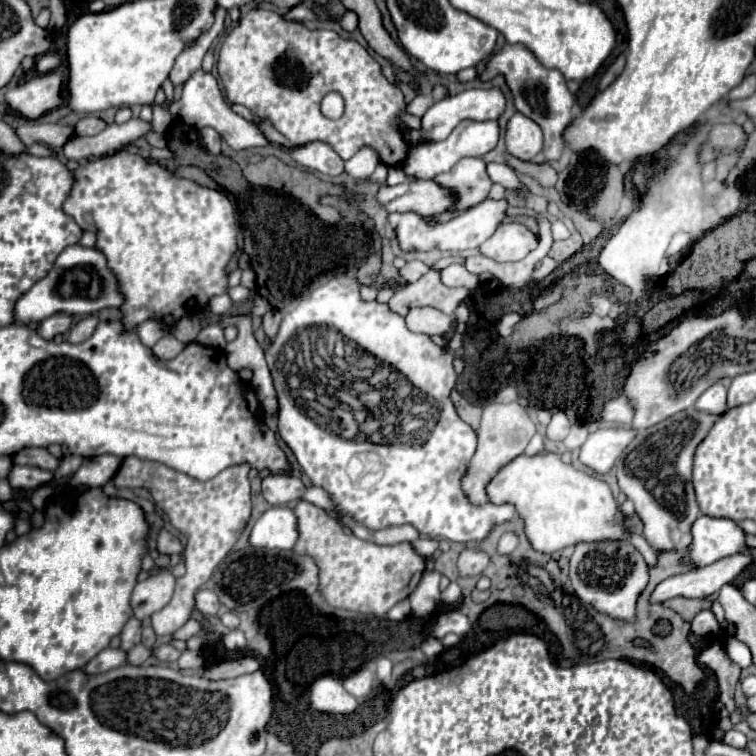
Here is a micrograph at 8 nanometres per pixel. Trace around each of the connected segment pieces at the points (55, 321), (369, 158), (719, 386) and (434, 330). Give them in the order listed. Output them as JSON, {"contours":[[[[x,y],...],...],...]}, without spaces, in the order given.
{"contours":[[[[55,313],[55,315],[51,315],[51,317],[47,317],[47,319],[43,319],[43,321],[39,323],[37,333],[39,333],[41,337],[45,337],[45,339],[53,339],[55,335],[65,333],[65,331],[71,327],[71,323],[73,323],[73,317],[71,317],[71,315]]],[[[361,149],[359,153],[355,153],[355,155],[345,163],[345,171],[347,171],[351,177],[355,177],[355,175],[371,175],[377,165],[379,165],[377,153],[375,153],[373,149]]],[[[715,383],[711,385],[695,403],[697,411],[705,411],[705,413],[713,413],[713,415],[721,415],[727,409],[727,387],[723,383]]],[[[415,307],[407,313],[405,319],[413,333],[425,333],[425,335],[445,335],[457,323],[455,315],[445,315],[439,309],[431,307]]]]}

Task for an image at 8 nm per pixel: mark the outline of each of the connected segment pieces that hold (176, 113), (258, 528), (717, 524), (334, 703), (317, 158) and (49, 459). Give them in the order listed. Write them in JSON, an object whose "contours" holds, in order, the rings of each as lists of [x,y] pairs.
{"contours":[[[[197,69],[185,83],[183,83],[183,95],[181,95],[181,101],[175,101],[171,107],[169,107],[171,115],[173,117],[179,117],[183,123],[191,125],[191,127],[213,127],[219,131],[219,135],[223,137],[223,141],[239,151],[239,149],[249,149],[249,147],[261,147],[261,145],[269,145],[269,141],[261,135],[261,131],[245,121],[243,117],[239,117],[237,113],[233,113],[233,109],[227,105],[227,101],[223,99],[223,93],[219,91],[217,87],[217,81],[211,73],[203,71],[203,69]]],[[[271,507],[255,523],[249,545],[261,549],[291,549],[297,541],[297,519],[291,507]]],[[[701,515],[693,523],[693,545],[687,551],[685,563],[693,563],[695,567],[711,565],[721,557],[729,557],[729,553],[745,549],[745,533],[735,521]]],[[[319,677],[313,685],[311,685],[311,707],[323,713],[331,713],[331,715],[349,715],[357,709],[359,701],[349,695],[341,681],[337,681],[335,677]]],[[[309,143],[303,147],[295,147],[291,151],[287,151],[299,165],[305,165],[309,169],[321,171],[325,175],[337,177],[343,173],[343,161],[341,157],[337,157],[337,153],[333,153],[333,149],[329,149],[327,145],[321,143]]],[[[29,447],[27,451],[21,449],[15,457],[13,457],[15,465],[33,465],[39,469],[47,469],[47,471],[55,471],[59,467],[59,459],[53,457],[47,449],[43,447]]]]}

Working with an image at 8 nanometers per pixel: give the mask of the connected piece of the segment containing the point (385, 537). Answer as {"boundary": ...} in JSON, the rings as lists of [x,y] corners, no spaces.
{"boundary":[[[341,517],[341,521],[353,529],[355,537],[369,541],[369,543],[375,543],[375,545],[399,545],[399,543],[405,543],[405,541],[413,543],[419,537],[417,529],[413,529],[411,525],[399,525],[399,527],[393,527],[393,529],[371,531],[371,529],[365,529],[363,525],[353,525],[353,521],[345,521],[345,517]]]}

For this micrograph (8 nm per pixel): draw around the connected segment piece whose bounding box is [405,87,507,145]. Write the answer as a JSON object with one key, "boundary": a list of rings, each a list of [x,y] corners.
{"boundary":[[[497,87],[491,89],[467,89],[461,91],[453,97],[445,97],[443,101],[431,105],[427,112],[423,115],[423,123],[419,131],[409,131],[405,133],[405,139],[411,145],[417,145],[421,139],[431,139],[431,141],[443,141],[445,137],[449,137],[449,133],[463,121],[463,119],[471,119],[471,121],[487,121],[487,119],[499,119],[505,111],[505,93]]]}

